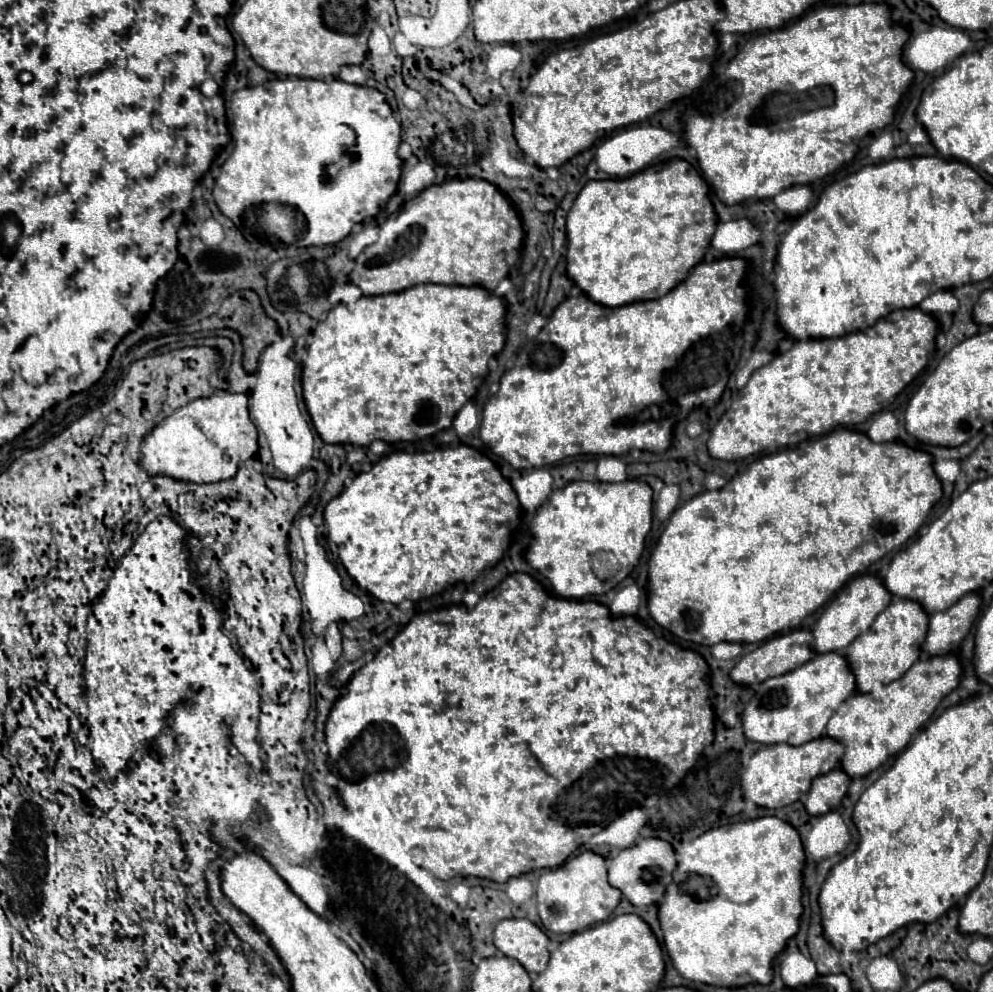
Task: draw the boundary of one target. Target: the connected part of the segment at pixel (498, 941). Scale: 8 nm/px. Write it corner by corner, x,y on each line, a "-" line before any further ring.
502,919
492,935
498,951
516,959
528,973
538,975
546,969
550,939
528,919

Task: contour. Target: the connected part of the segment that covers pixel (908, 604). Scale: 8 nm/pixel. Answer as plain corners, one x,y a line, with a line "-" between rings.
894,599
872,623
868,631
858,635
848,647
842,649
842,657
848,661
858,689
870,693
874,685
900,679
914,661
920,659
920,649
926,635
926,611
912,599

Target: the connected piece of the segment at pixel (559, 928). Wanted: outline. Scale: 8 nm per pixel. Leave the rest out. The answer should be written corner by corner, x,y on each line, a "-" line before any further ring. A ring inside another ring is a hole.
582,851
574,859
556,869
544,871
536,881
538,917
552,933
576,933
594,923
606,921
620,901
620,893
610,887
602,857
592,851

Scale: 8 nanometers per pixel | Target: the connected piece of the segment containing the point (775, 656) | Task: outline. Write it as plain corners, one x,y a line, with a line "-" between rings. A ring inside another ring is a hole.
794,629
790,633
776,635
772,639
766,639
758,649
746,653
738,665
730,671
730,677
740,683
740,685
752,685
752,683
762,683
770,677
784,675
786,671
792,671
794,667
806,663
812,655
812,633
806,629

